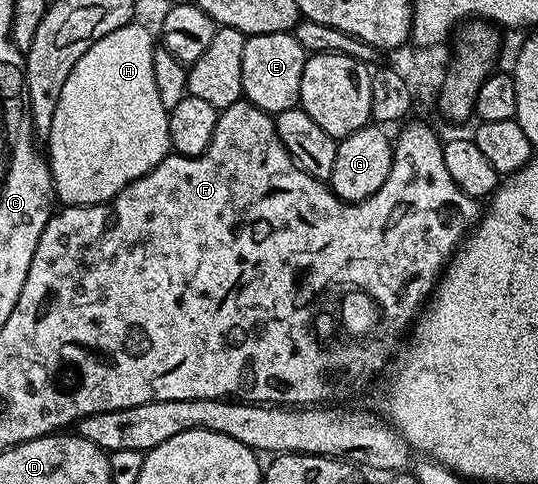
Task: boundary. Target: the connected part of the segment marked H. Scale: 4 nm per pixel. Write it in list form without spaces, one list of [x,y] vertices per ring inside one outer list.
[[[139,24],[126,25],[105,35],[105,39],[97,39],[97,43],[77,59],[77,67],[73,67],[69,79],[65,79],[65,87],[61,87],[61,99],[57,111],[53,111],[51,134],[45,138],[45,149],[47,145],[56,198],[63,201],[64,206],[103,205],[112,201],[126,185],[153,171],[157,163],[172,152],[169,111],[161,103],[153,79],[157,41]]]

